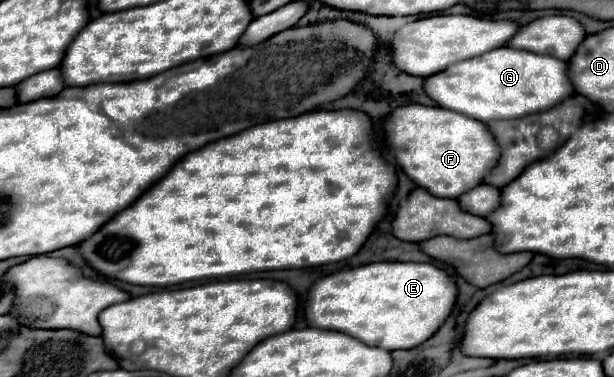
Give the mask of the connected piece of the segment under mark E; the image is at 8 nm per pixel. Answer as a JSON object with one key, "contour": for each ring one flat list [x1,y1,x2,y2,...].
{"contour":[[376,262,316,280,308,290,304,316,310,328,336,330,368,346,400,350,428,340,452,312,456,294,454,280,432,264]]}

